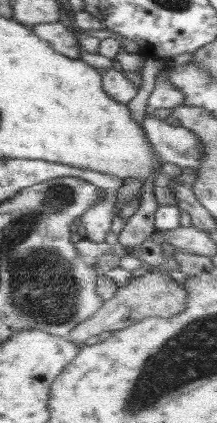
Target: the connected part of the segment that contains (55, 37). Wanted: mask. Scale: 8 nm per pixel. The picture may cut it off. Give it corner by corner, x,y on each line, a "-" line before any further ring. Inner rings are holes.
60,21
49,24
35,24
32,31
41,39
46,40
59,53
72,59
79,59
78,39

